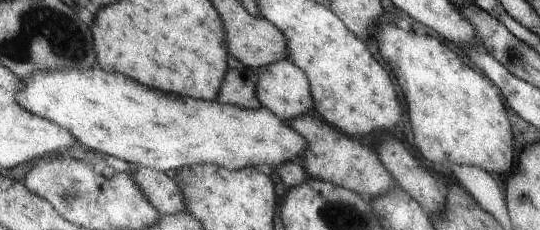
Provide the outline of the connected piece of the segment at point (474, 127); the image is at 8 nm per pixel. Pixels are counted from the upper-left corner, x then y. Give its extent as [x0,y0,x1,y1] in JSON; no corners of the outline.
[377,25,515,177]

